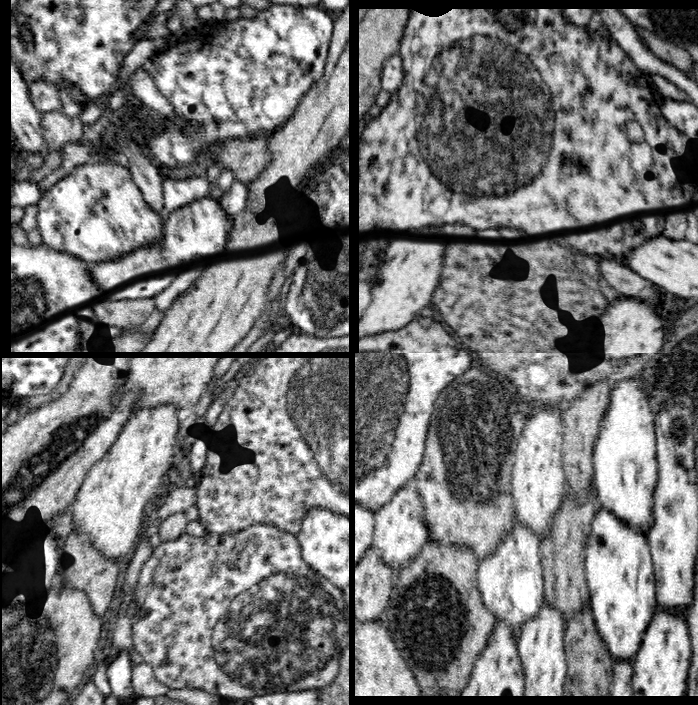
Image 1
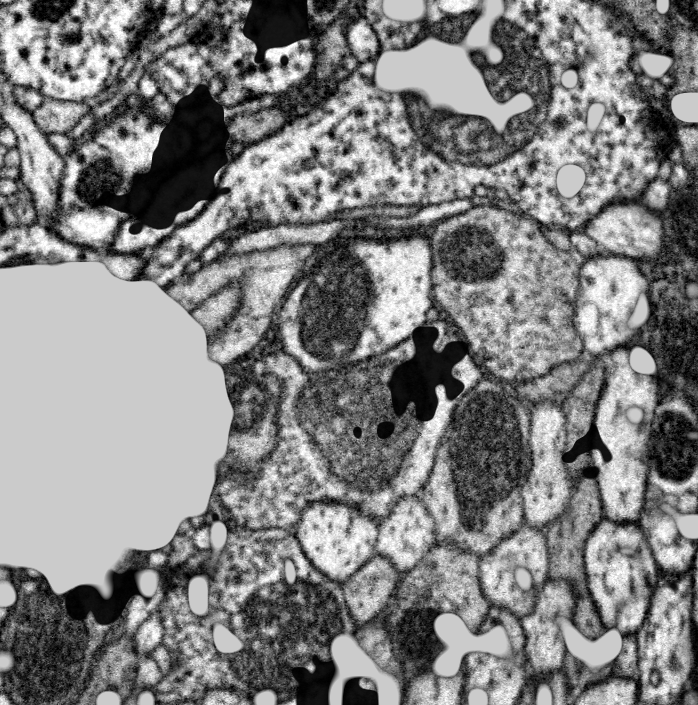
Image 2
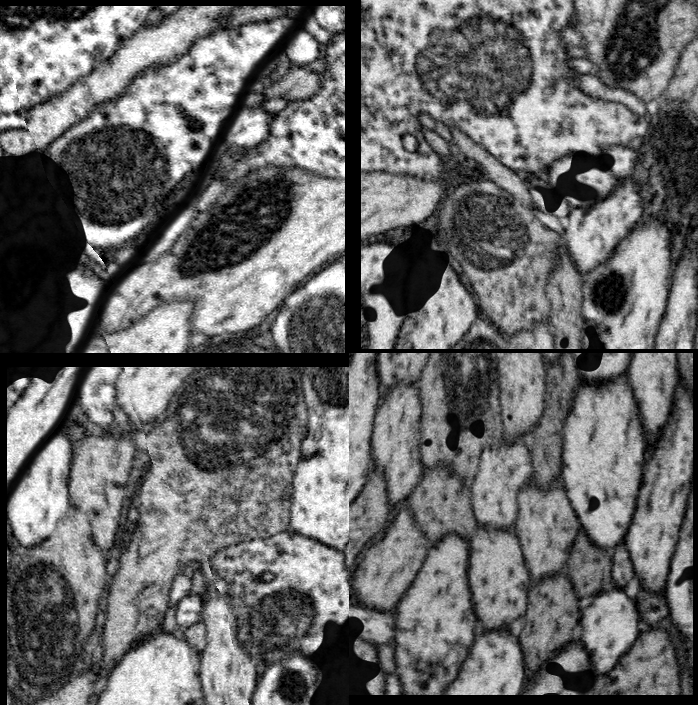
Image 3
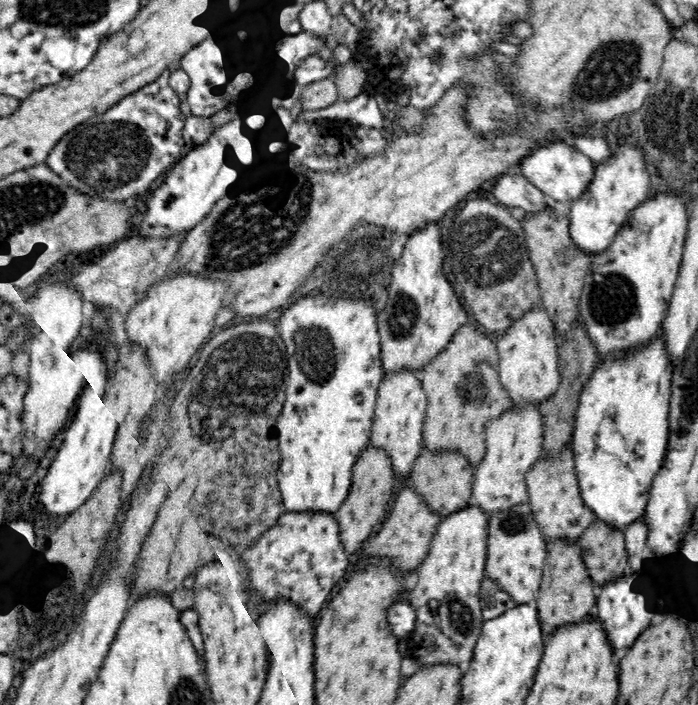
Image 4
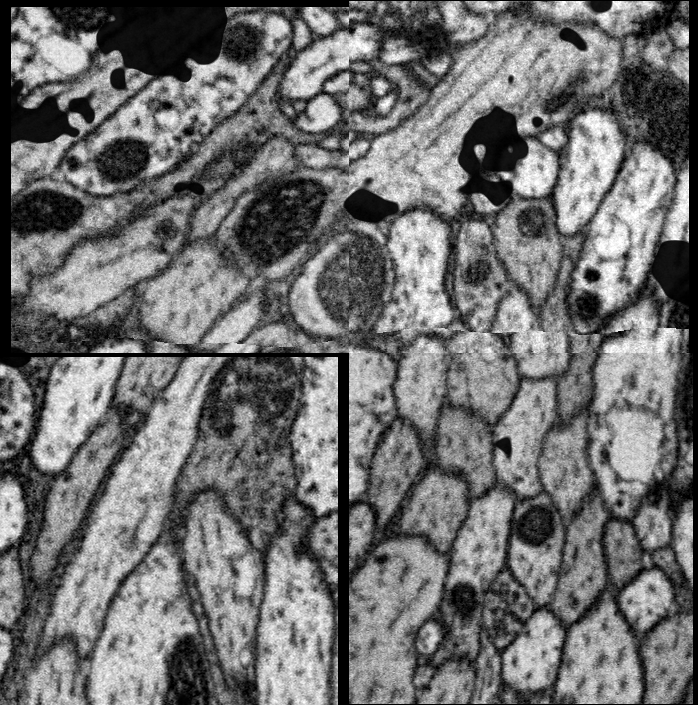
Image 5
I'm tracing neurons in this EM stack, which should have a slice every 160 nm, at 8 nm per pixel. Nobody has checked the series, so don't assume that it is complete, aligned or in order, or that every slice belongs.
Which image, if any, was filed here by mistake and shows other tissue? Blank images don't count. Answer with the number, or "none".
none

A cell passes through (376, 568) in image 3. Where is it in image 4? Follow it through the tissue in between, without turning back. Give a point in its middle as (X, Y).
(406, 537)

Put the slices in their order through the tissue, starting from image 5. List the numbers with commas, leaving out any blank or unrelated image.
5, 4, 3, 2, 1

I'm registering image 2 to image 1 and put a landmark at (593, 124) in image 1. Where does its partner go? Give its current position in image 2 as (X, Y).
(589, 94)

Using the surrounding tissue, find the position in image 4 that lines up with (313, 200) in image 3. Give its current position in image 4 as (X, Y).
(311, 215)

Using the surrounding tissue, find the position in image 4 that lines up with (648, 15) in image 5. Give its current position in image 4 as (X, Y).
(676, 11)

